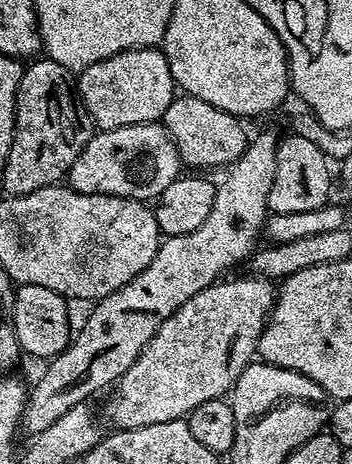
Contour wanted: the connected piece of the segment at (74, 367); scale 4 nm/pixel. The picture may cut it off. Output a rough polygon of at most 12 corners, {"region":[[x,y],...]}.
{"region":[[253,134],[194,233],[95,300],[26,395],[31,437],[111,388],[162,321],[243,264],[278,135]]}

